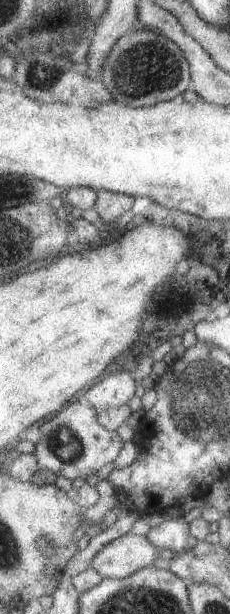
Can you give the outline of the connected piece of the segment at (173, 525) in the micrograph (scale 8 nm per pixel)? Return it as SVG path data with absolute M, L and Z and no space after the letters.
M182 518L170 519L161 525L151 527L147 534L150 542L160 550L187 551L196 548L200 540L196 540L190 532L190 525Z

